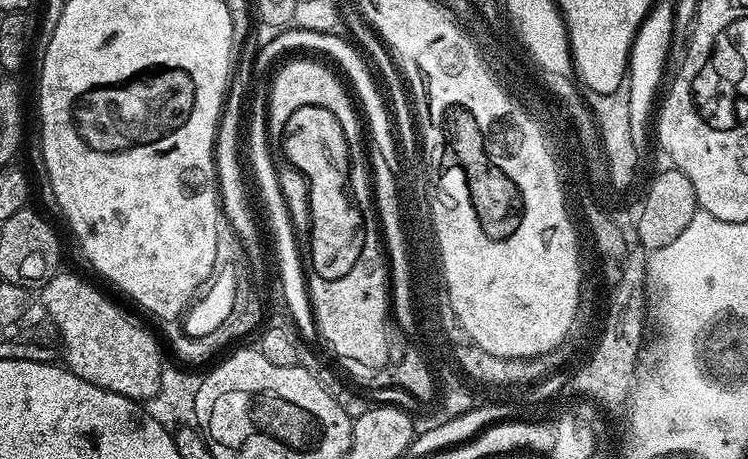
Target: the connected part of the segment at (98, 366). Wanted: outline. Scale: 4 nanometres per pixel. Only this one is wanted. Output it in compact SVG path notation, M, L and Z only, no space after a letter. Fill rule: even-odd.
M65 270L43 285L38 296L55 335L64 343L63 363L69 372L102 390L120 394L130 400L145 402L158 393L159 378L165 365L160 362L160 344L135 320L127 316L112 300L107 300L92 284L87 284L80 276L71 276Z

